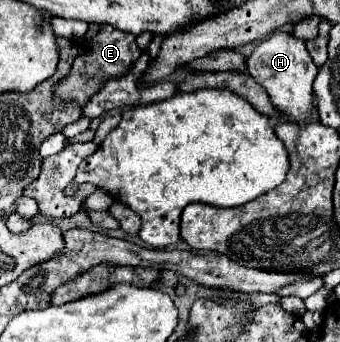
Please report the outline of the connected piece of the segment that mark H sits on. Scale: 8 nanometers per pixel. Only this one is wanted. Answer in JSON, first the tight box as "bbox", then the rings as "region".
{"bbox":[248,33,318,125],"region":[[[274,33],[270,39],[262,41],[254,53],[248,57],[250,75],[266,89],[274,109],[284,113],[290,123],[304,125],[312,119],[314,113],[314,91],[312,83],[318,75],[318,67],[312,63],[312,57],[302,39],[296,39],[292,33]]]}

